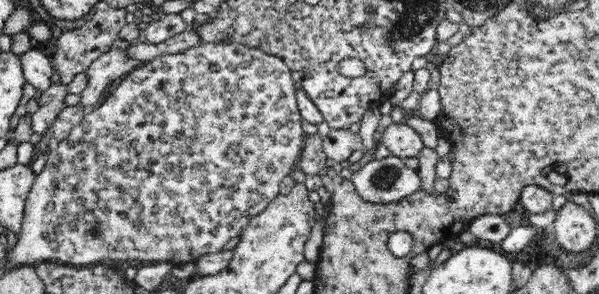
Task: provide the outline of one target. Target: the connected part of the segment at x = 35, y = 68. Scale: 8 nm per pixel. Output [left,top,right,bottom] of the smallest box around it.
[20,44,52,92]

